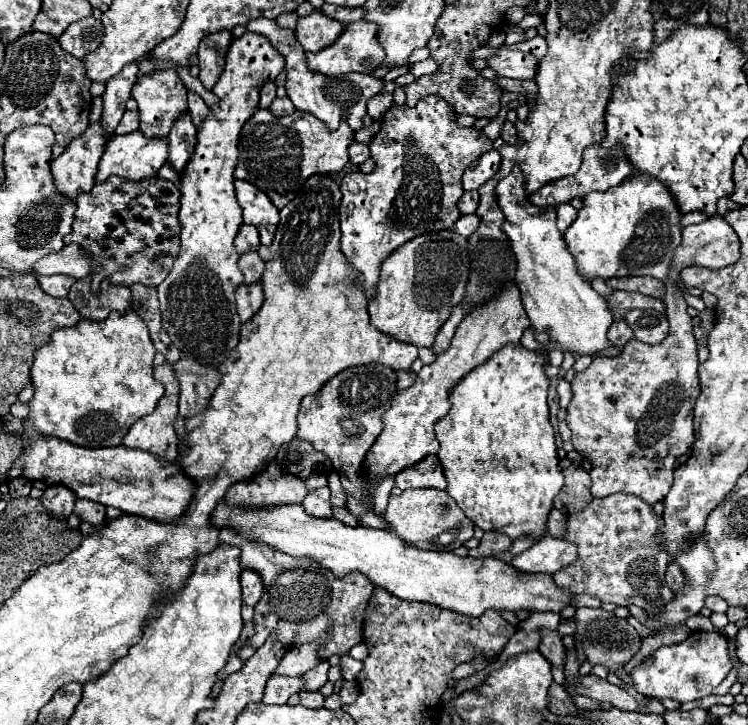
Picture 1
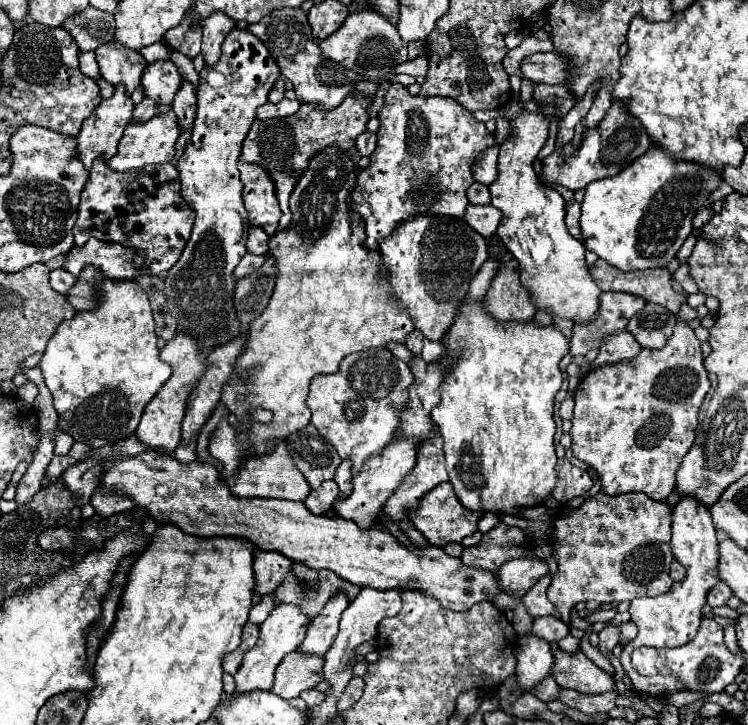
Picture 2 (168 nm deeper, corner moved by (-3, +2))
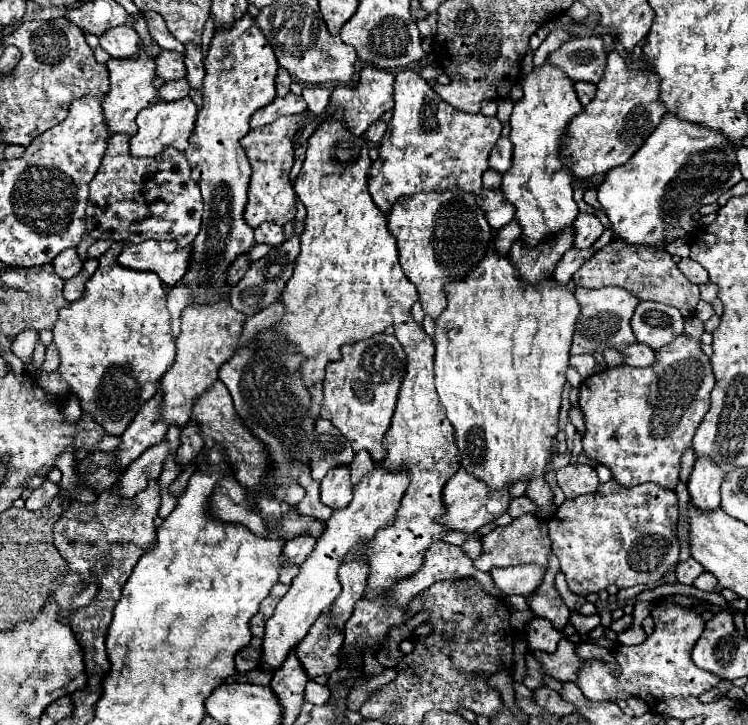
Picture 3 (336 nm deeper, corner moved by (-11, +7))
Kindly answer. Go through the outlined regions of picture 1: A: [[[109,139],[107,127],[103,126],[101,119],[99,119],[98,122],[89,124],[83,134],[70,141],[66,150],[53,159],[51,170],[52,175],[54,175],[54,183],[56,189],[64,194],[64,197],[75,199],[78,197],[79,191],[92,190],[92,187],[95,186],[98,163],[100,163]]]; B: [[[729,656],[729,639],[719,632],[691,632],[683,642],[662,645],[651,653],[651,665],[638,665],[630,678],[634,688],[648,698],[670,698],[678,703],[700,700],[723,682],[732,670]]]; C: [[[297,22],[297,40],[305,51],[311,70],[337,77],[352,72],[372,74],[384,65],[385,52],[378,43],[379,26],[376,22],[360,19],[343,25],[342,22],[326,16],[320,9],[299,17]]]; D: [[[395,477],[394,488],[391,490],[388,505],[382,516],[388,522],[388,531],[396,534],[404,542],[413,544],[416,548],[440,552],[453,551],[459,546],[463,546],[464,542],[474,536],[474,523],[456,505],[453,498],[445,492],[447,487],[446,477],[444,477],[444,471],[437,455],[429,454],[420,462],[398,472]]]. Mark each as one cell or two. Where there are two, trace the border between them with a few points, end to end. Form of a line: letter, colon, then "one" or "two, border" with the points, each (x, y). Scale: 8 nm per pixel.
A: one
B: one
C: two, border (344, 25), (339, 36), (333, 42), (316, 51), (305, 51)
D: two, border (445, 490), (434, 487), (408, 488), (398, 495), (391, 495)

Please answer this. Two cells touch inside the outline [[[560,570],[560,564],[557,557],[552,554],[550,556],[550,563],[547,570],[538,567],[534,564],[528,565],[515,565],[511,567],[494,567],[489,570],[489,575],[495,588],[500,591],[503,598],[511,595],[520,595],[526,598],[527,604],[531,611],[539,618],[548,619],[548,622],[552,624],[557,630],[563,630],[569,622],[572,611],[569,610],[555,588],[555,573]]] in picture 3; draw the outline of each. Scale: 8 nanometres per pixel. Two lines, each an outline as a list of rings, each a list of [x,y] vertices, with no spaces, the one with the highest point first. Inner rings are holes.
[[[550,556],[549,567],[543,574],[543,582],[540,587],[536,587],[531,595],[526,597],[526,601],[531,611],[539,618],[548,619],[557,630],[563,630],[569,622],[572,611],[569,610],[555,588],[555,573],[560,570],[557,557]]]
[[[534,564],[515,565],[511,567],[494,567],[489,575],[495,588],[500,591],[503,598],[511,595],[528,597],[536,587],[543,582],[545,569]]]

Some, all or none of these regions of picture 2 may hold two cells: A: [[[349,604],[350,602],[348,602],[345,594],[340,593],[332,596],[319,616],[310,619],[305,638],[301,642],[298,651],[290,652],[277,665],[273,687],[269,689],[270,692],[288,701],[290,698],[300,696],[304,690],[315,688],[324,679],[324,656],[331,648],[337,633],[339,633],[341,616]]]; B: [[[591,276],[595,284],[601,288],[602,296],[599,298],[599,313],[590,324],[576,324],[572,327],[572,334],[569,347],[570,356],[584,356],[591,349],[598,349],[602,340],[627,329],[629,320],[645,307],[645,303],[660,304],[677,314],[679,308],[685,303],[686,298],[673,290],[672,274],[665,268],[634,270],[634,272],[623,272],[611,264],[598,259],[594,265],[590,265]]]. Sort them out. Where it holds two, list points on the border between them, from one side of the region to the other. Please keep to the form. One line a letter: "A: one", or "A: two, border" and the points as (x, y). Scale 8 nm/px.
A: two, border (298, 652), (311, 655), (323, 657)
B: two, border (602, 291), (625, 291), (639, 295), (646, 302)

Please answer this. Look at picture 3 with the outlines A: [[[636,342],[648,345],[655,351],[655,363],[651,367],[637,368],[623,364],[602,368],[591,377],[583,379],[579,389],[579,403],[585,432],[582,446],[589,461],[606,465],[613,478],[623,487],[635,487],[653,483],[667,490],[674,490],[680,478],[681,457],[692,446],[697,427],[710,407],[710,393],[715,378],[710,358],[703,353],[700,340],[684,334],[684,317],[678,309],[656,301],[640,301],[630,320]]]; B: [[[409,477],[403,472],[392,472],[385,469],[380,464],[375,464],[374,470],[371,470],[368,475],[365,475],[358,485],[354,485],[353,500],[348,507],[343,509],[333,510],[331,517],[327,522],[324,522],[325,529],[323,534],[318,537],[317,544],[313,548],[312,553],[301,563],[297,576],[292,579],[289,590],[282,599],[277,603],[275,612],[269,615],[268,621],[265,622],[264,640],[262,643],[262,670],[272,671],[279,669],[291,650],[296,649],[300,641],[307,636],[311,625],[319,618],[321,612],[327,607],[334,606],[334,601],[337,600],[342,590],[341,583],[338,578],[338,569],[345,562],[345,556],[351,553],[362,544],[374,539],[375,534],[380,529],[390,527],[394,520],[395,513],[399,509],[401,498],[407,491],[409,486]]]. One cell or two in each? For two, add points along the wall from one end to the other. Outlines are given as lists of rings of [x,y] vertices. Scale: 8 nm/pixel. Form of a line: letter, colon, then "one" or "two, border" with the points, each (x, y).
A: two, border (683, 334), (677, 336), (655, 352)
B: one

